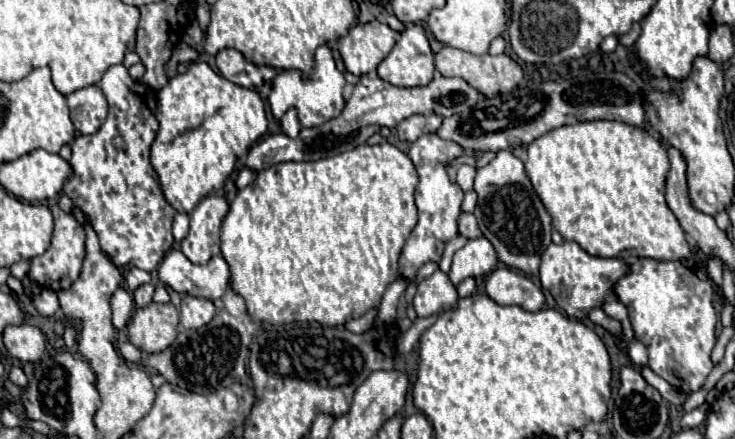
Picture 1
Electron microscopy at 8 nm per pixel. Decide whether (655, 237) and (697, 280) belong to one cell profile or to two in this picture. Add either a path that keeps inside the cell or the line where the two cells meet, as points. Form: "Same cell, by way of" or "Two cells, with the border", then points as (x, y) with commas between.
Two cells, with the border (630, 262), (638, 260), (639, 258), (652, 258), (659, 259), (662, 261), (693, 258)

